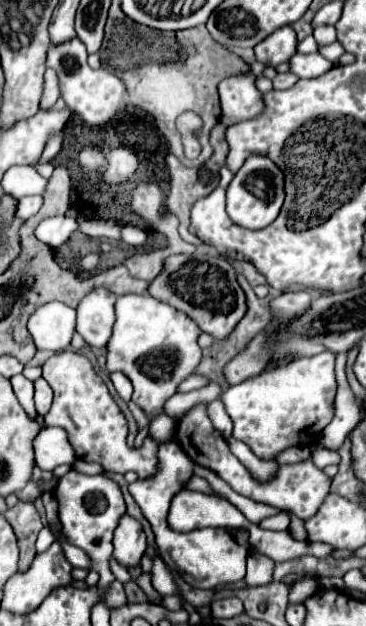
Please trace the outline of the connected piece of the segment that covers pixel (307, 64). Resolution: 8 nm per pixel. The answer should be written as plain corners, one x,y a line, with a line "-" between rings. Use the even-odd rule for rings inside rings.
295,53
295,55
291,57
291,61
293,61
293,65
299,61
299,63
301,63
301,69
309,71
309,77
319,77
319,75
327,73
327,71
333,67
331,61
327,61
323,55
317,55
317,53
313,53
313,55

